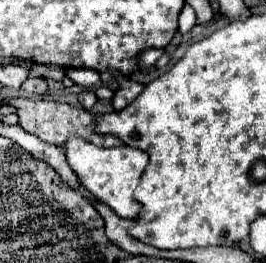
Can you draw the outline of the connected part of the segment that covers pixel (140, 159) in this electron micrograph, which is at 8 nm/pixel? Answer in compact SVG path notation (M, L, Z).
M70 139L70 143L66 143L64 147L68 165L72 167L72 171L78 175L80 183L102 203L106 203L112 211L116 211L120 217L128 217L128 219L136 219L142 213L142 205L134 199L134 189L140 183L140 177L144 173L144 167L148 165L148 155L140 149L122 145L122 147L112 147L112 149L104 149L104 147L96 147L86 143L84 139Z

